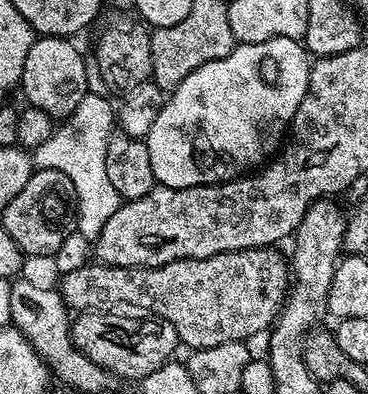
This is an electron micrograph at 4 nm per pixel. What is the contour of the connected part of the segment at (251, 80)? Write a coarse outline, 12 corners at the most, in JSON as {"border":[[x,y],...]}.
{"border":[[238,43],[169,92],[144,140],[164,187],[283,146],[311,56]]}

